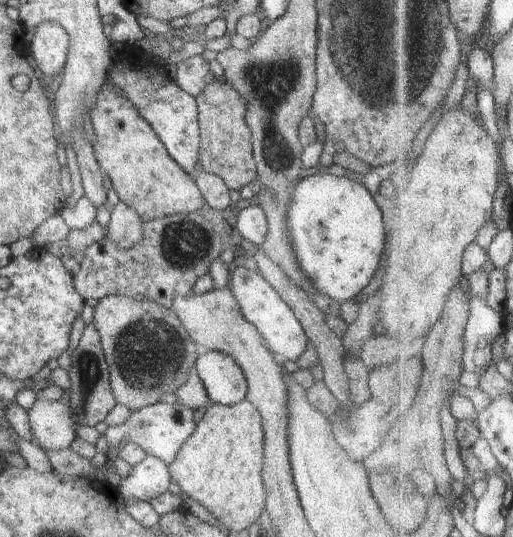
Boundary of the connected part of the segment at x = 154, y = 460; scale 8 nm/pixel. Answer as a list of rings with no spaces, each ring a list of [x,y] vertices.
[[[147,455],[117,488],[128,501],[150,501],[169,493],[170,484],[169,466],[160,458]]]

